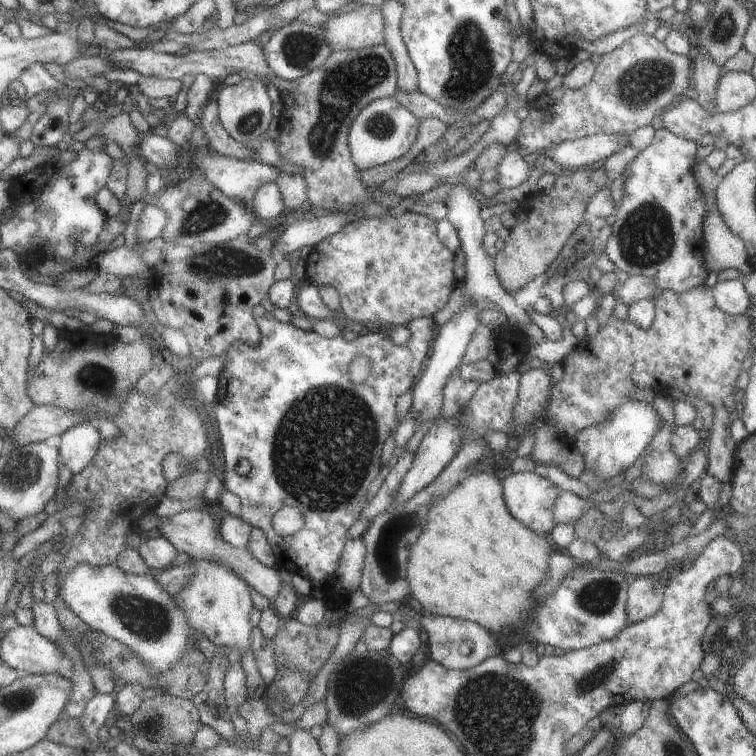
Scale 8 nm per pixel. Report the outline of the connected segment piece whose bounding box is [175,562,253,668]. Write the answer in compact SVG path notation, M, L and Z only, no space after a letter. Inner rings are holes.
M195 562L195 576L187 588L183 588L177 596L175 602L177 606L183 608L185 618L193 628L197 628L201 634L207 636L207 640L215 646L227 648L229 652L235 650L239 656L239 668L243 662L243 656L251 650L251 624L249 624L249 614L251 614L251 598L249 598L249 588L243 580L239 580L235 574L231 574L225 566L209 564L209 562Z

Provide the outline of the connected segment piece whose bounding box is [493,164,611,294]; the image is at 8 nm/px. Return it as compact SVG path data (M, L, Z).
M599 164L559 176L549 190L535 192L533 196L523 198L519 210L515 212L515 226L511 228L511 234L505 238L505 246L501 248L501 252L497 252L493 258L495 276L501 288L509 294L515 294L527 282L543 276L557 260L563 246L575 234L579 224L583 224L583 216L591 198L595 198L595 194L609 186L611 182L607 178L607 172Z

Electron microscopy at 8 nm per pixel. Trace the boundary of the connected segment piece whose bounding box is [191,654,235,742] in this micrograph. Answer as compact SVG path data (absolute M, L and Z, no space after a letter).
M215 656L211 660L211 666L209 666L209 674L207 674L207 682L203 684L203 688L191 698L193 706L197 708L197 714L199 714L199 722L201 726L209 726L213 728L221 738L223 742L227 738L233 738L233 722L231 722L231 712L227 710L227 704L225 704L225 696L223 696L223 678L225 678L225 662L227 662L227 656Z

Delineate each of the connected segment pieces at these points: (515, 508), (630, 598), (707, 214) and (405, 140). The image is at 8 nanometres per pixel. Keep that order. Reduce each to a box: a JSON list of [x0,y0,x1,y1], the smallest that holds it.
[[501,472,559,536],[625,576,663,624],[693,160,751,276],[347,98,419,172]]

